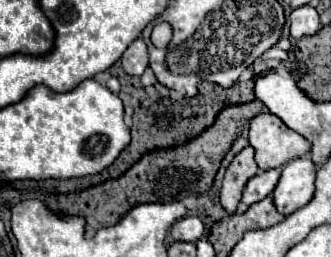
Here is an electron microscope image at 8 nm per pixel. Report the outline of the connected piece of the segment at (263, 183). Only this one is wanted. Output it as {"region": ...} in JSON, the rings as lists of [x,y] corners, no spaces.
{"region":[[[267,170],[267,172],[259,172],[257,176],[253,176],[243,192],[243,204],[251,206],[255,202],[261,202],[265,196],[269,196],[273,192],[273,188],[277,186],[279,180],[279,170]]]}

